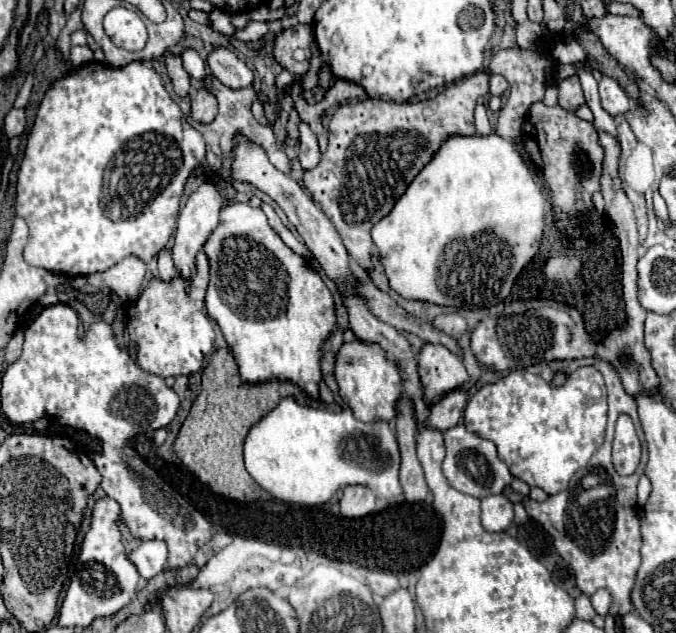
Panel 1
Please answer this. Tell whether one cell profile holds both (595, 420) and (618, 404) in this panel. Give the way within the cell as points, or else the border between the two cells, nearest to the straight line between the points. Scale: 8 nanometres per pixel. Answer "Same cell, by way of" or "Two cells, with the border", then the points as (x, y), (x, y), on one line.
Two cells, with the border (590, 460), (601, 448), (605, 440), (606, 424), (608, 421), (607, 388), (604, 386), (603, 376), (597, 371)

